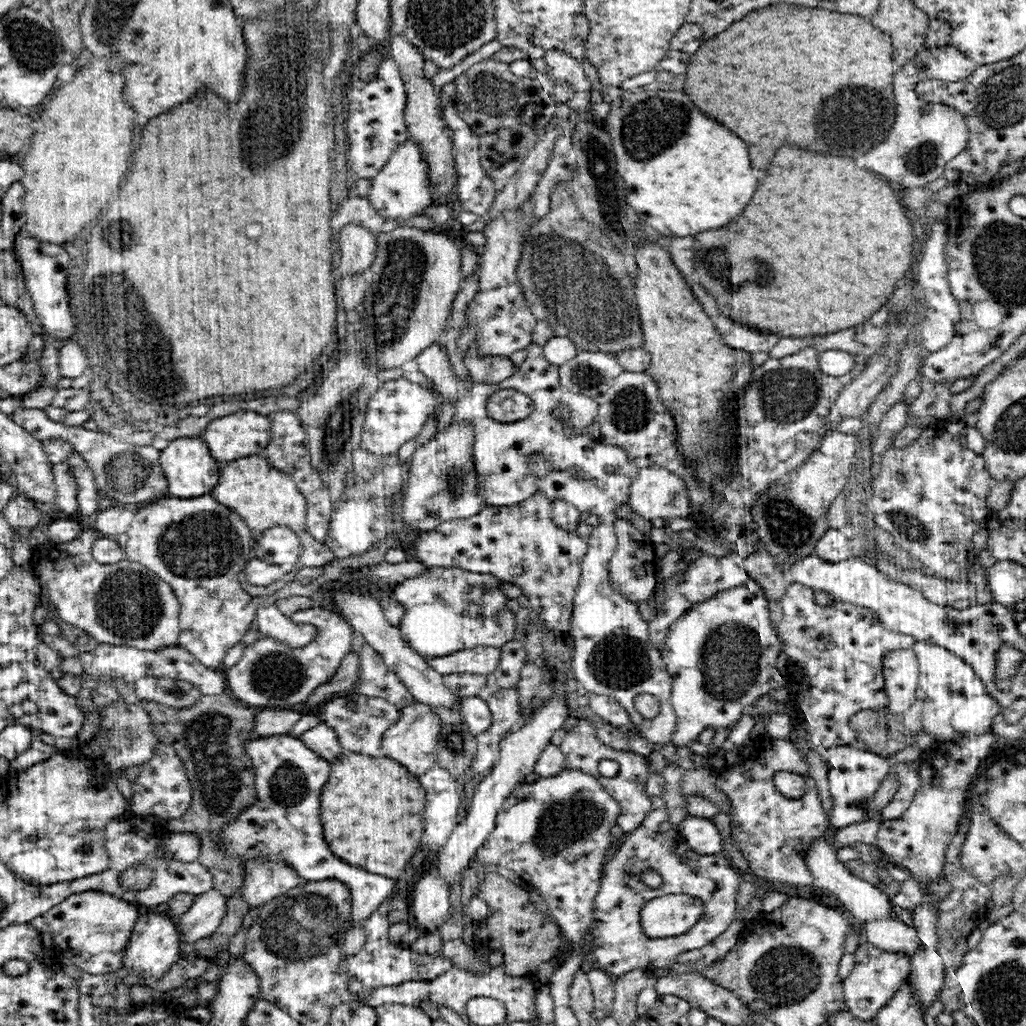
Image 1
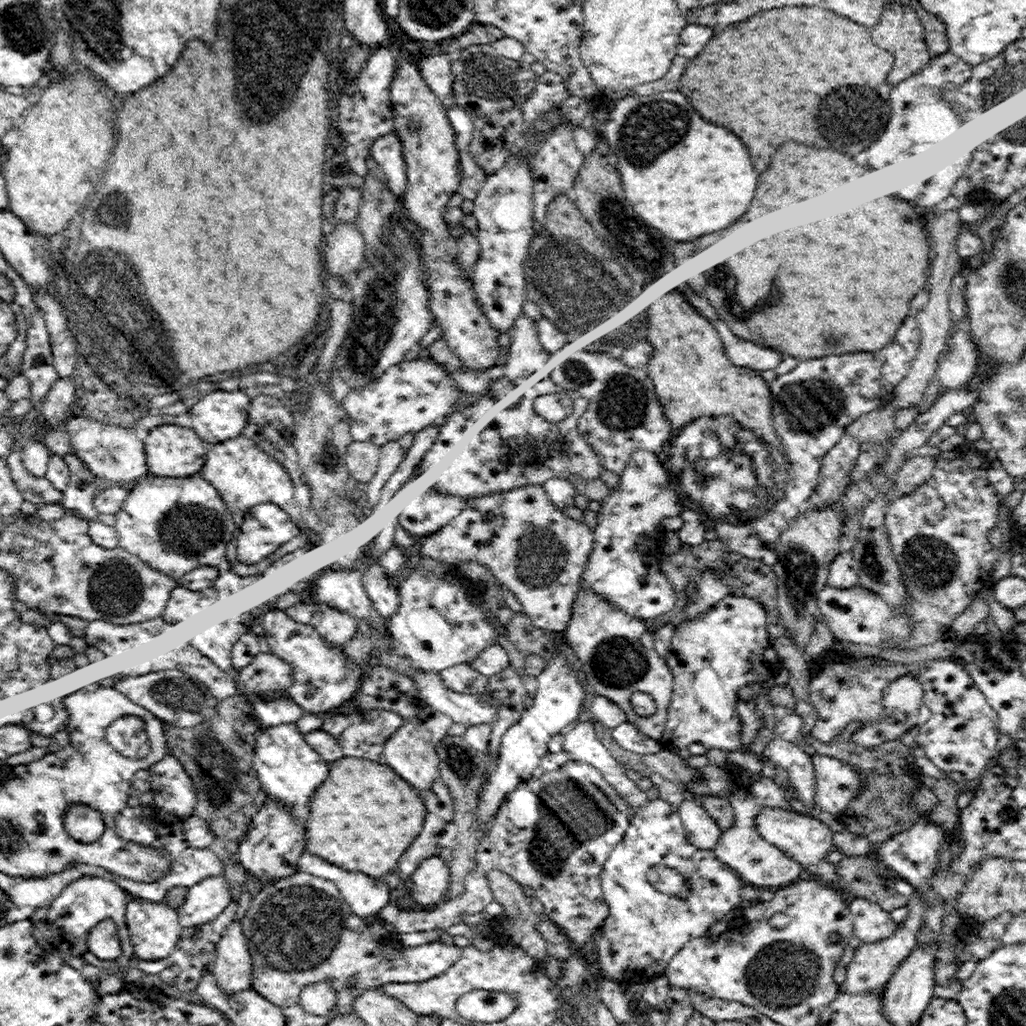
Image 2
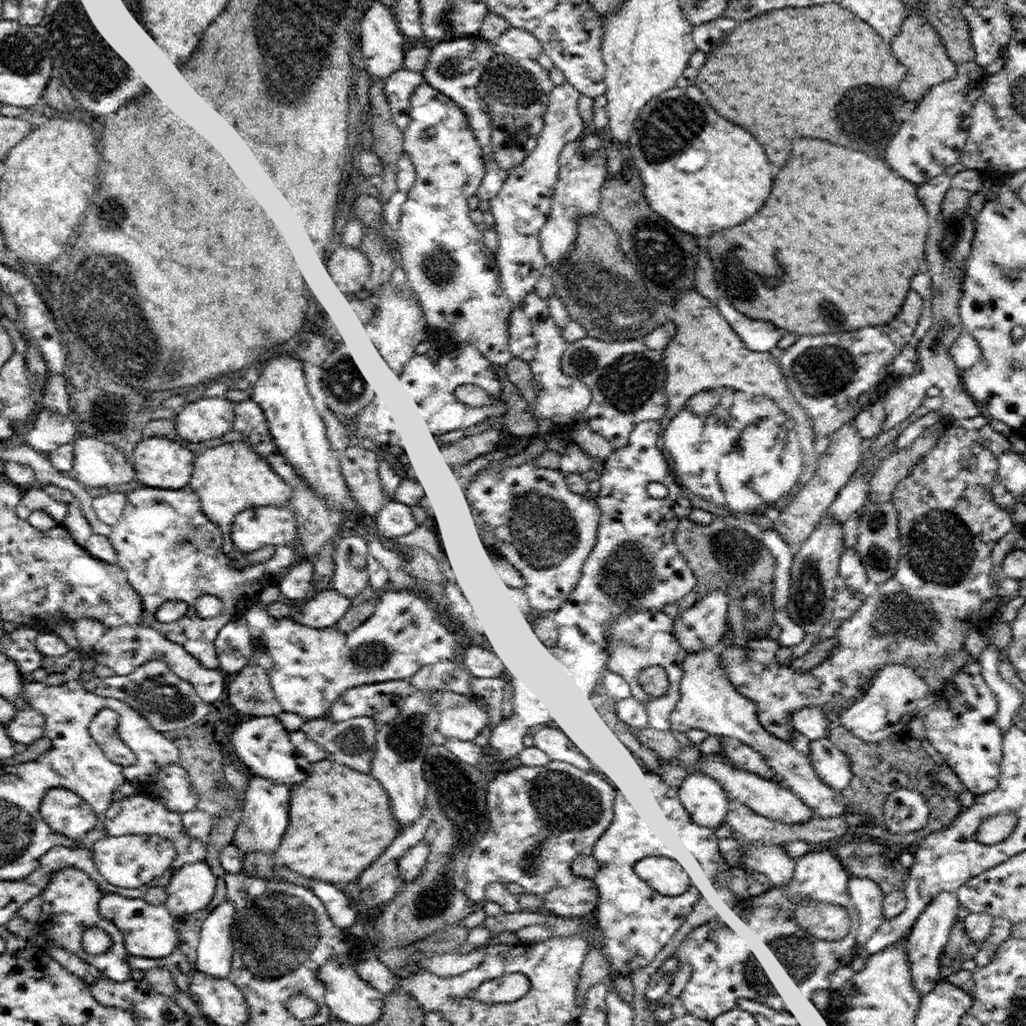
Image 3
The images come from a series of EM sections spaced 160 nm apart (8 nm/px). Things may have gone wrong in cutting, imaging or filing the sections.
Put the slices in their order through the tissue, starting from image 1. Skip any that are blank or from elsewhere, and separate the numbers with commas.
1, 2, 3

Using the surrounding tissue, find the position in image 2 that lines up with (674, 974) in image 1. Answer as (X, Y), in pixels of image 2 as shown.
(676, 974)

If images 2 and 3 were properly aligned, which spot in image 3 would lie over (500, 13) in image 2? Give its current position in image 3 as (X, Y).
(517, 15)

